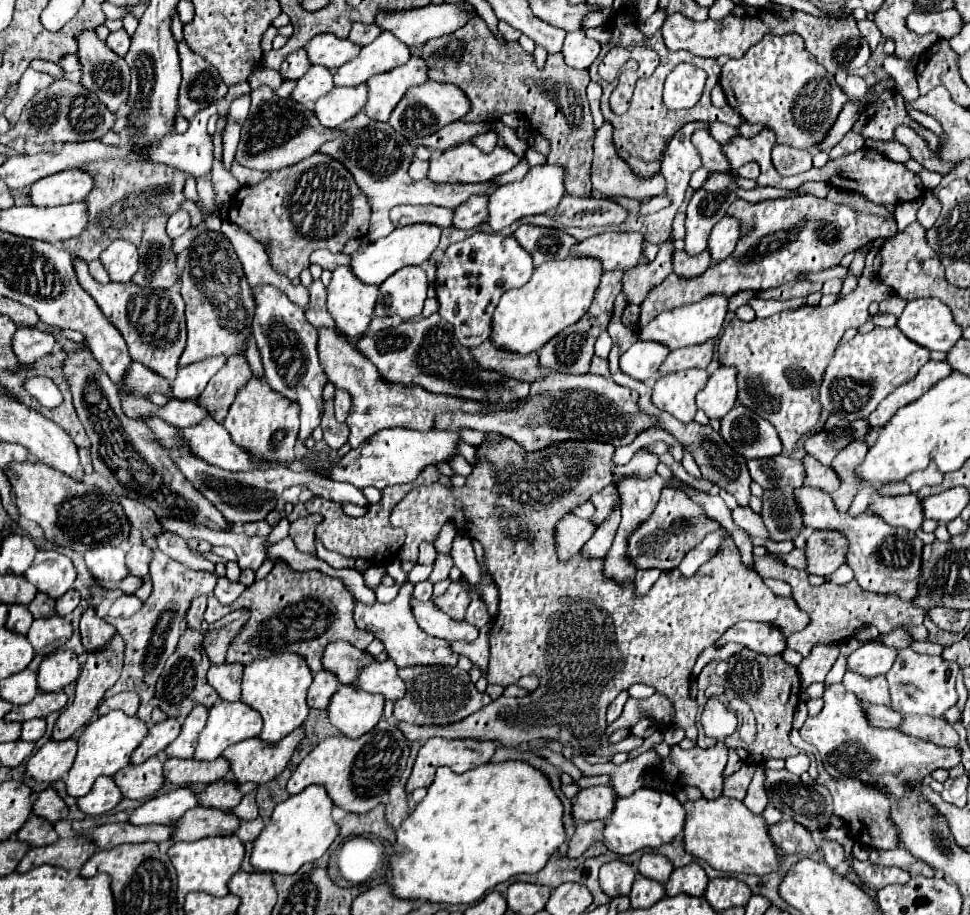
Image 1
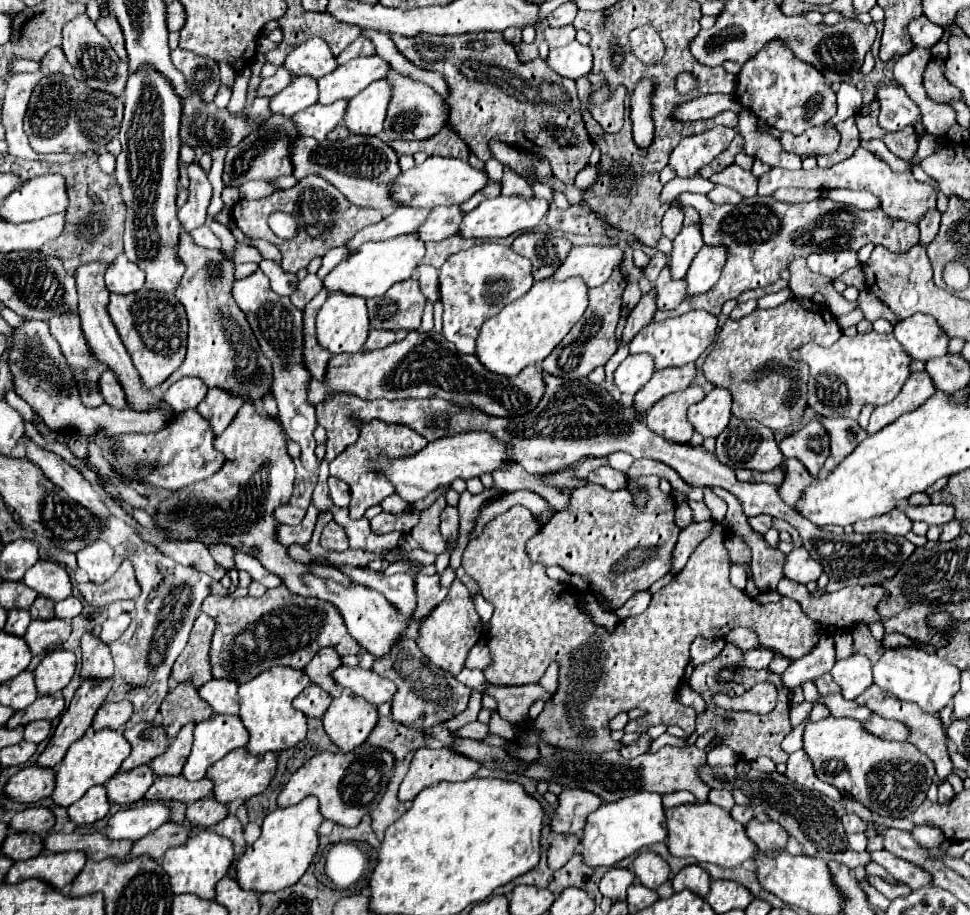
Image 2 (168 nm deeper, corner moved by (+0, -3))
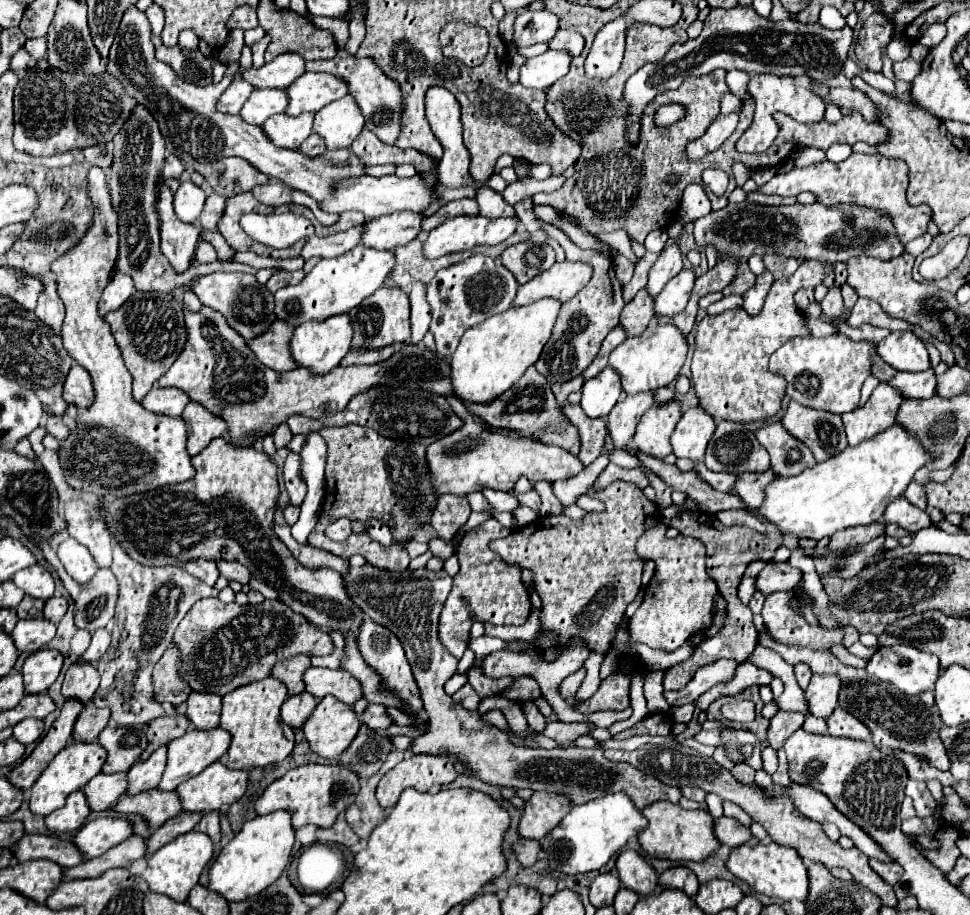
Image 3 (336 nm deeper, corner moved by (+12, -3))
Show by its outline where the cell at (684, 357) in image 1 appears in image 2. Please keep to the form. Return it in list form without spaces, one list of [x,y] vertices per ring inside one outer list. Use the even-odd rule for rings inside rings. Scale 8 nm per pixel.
[[[686,364],[684,368],[666,368],[664,372],[654,372],[648,384],[640,388],[634,396],[634,408],[638,418],[644,418],[646,412],[652,408],[652,404],[662,400],[664,396],[688,388],[690,382],[694,380],[694,374],[696,374],[694,364]]]

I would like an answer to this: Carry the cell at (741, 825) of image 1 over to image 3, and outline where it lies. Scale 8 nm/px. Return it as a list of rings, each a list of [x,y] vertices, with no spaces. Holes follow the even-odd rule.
[[[656,802],[642,810],[648,818],[648,828],[640,832],[638,840],[644,852],[654,858],[668,858],[668,860],[694,860],[704,862],[718,850],[718,840],[714,834],[714,818],[708,810],[684,810],[672,802]]]

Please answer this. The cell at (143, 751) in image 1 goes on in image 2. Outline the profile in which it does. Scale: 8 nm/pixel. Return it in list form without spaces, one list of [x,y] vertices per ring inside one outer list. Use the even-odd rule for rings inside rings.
[[[148,722],[134,724],[132,728],[124,730],[124,738],[130,742],[132,752],[122,762],[122,770],[132,770],[136,766],[148,764],[152,758],[166,752],[170,740],[162,726],[152,726]]]

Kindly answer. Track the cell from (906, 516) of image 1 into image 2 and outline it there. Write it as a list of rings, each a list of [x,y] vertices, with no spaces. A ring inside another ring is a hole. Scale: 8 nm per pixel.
[[[900,508],[896,512],[888,512],[888,516],[878,516],[876,520],[860,520],[854,524],[856,534],[872,534],[872,532],[882,532],[882,534],[892,534],[892,536],[904,536],[912,528],[912,520],[904,516]]]

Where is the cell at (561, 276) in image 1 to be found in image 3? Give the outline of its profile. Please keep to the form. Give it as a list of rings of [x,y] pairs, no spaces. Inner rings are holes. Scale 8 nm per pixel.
[[[544,298],[526,306],[512,306],[476,324],[476,328],[468,328],[456,352],[450,356],[454,394],[466,402],[490,402],[516,384],[524,370],[538,360],[552,334],[560,308],[560,300]]]

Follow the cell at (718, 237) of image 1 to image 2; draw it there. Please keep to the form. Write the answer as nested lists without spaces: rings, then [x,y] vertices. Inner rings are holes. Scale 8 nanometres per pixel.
[[[704,246],[698,256],[694,258],[692,266],[686,274],[686,296],[700,296],[708,292],[720,278],[724,268],[726,252],[724,248],[708,248]]]

